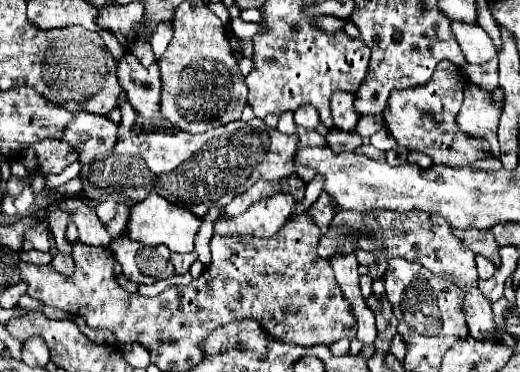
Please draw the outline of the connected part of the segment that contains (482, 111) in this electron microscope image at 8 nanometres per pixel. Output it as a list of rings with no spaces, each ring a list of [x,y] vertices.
[[[467,87],[465,89],[465,101],[457,115],[457,125],[463,133],[467,133],[473,139],[481,139],[489,143],[489,155],[499,155],[499,143],[497,143],[497,123],[499,123],[501,111],[489,103],[489,91],[483,91],[479,87]]]

